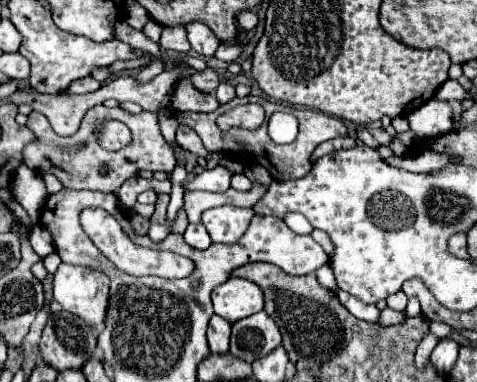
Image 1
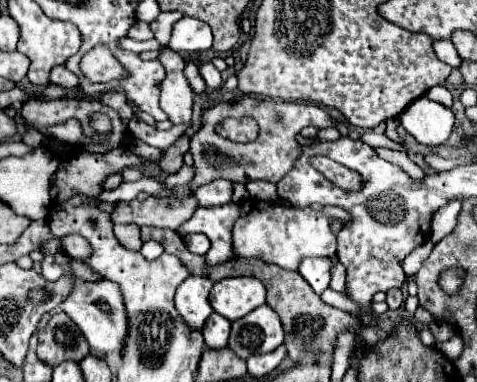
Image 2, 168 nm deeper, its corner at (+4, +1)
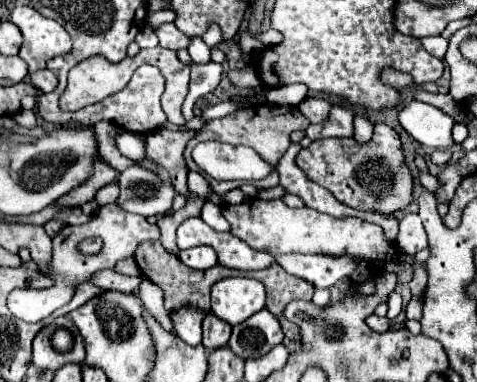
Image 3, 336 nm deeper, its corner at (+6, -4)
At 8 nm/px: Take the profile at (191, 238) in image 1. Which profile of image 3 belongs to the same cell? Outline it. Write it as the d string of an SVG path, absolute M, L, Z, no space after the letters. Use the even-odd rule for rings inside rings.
M199 245L199 247L191 247L179 253L181 261L193 269L209 269L217 263L217 255L211 247L207 245Z

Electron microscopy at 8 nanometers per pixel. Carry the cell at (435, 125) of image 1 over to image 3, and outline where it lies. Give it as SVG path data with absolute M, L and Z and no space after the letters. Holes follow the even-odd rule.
M409 101L399 111L399 123L421 145L435 149L449 149L453 145L451 127L455 121L433 105Z

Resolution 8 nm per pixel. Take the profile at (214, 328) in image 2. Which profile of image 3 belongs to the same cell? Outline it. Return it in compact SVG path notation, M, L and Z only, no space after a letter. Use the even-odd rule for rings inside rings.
M209 313L203 319L203 345L207 351L225 347L229 341L229 335L231 335L231 325L221 321L213 313Z

